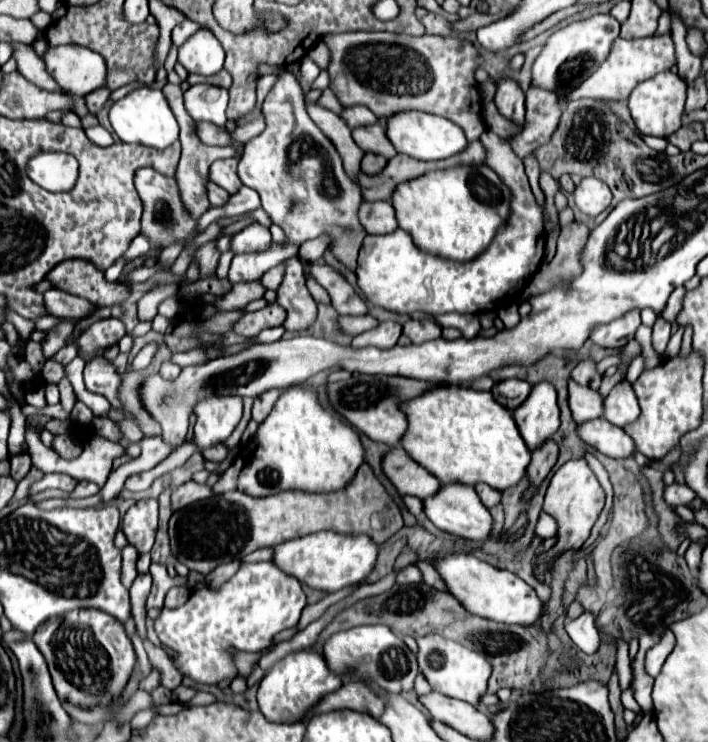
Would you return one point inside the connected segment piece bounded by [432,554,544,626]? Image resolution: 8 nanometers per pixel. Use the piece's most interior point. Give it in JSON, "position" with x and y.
{"position":[499,595]}

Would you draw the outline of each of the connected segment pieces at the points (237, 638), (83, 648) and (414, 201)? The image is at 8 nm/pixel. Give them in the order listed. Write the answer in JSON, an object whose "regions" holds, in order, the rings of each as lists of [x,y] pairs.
{"regions":[[[[256,562],[256,564],[242,564],[240,570],[220,588],[220,590],[210,590],[202,588],[192,592],[188,602],[180,608],[164,608],[154,622],[154,630],[164,646],[170,646],[172,650],[178,650],[176,658],[176,668],[184,674],[194,678],[196,682],[204,684],[218,684],[224,678],[236,678],[236,666],[230,656],[230,648],[236,650],[250,650],[250,652],[262,652],[272,644],[272,636],[286,630],[294,628],[300,620],[302,608],[306,606],[306,594],[302,592],[302,586],[296,578],[284,574],[270,562]]],[[[78,608],[62,618],[46,620],[32,640],[48,662],[56,694],[82,708],[116,702],[136,666],[136,654],[122,622],[102,610]]],[[[486,164],[458,166],[432,170],[418,176],[418,180],[398,184],[392,192],[392,206],[398,216],[398,226],[412,234],[418,248],[464,262],[482,254],[496,230],[506,224],[510,214],[510,190]]]]}

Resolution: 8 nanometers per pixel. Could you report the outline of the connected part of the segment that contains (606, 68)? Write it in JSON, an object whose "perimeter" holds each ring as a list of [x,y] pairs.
{"perimeter":[[[670,32],[662,36],[650,36],[650,38],[640,38],[640,40],[624,40],[616,38],[610,56],[600,64],[600,68],[586,78],[578,88],[570,90],[572,94],[566,96],[566,102],[580,100],[580,98],[606,98],[606,100],[628,100],[630,92],[644,80],[656,76],[658,72],[670,70],[672,64],[676,64],[674,56],[674,42]]]}

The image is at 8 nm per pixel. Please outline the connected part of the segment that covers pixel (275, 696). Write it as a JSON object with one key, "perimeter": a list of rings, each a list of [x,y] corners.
{"perimeter":[[[292,652],[278,660],[262,678],[258,688],[258,706],[266,720],[276,724],[294,724],[302,722],[306,712],[322,700],[322,696],[336,692],[342,686],[342,680],[334,676],[324,658],[314,652]]]}

